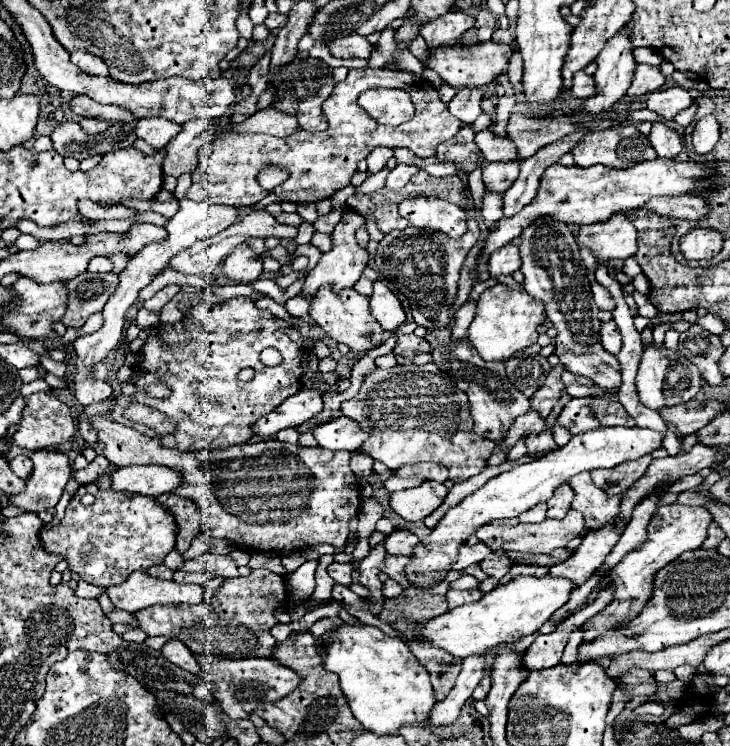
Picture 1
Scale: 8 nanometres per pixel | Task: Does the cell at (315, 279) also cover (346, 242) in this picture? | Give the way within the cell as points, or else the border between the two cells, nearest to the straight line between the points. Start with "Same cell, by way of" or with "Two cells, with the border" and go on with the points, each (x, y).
Same cell, by way of (338, 266)

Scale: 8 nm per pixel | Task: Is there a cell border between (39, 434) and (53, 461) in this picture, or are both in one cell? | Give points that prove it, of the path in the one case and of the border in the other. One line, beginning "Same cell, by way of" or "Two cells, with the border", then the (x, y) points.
Two cells, with the border (32, 454), (35, 451), (40, 450), (57, 450)

